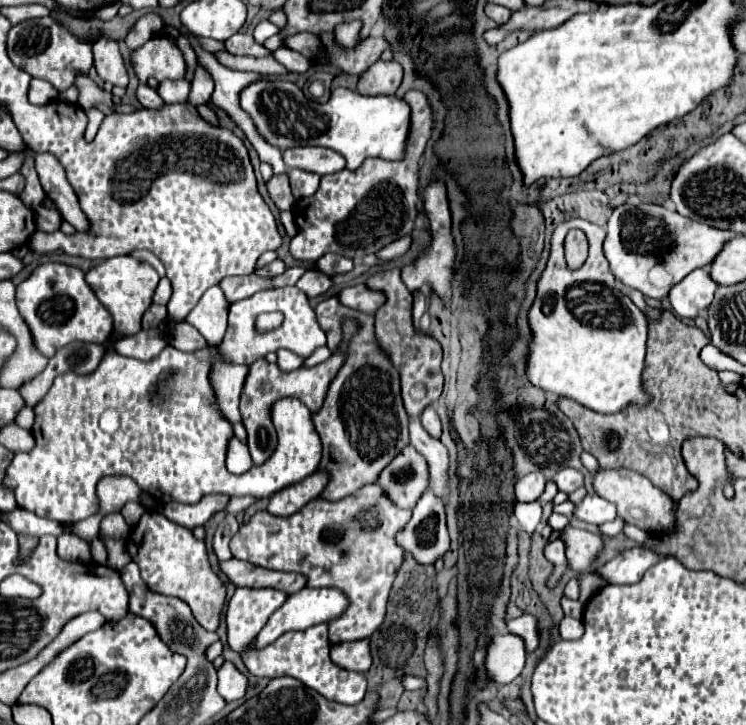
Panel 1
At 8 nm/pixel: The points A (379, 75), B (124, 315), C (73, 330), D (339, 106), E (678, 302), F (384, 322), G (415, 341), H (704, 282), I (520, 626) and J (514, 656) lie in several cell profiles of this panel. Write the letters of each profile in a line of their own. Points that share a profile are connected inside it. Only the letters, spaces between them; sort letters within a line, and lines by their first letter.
A
B
C
D
E H
F G
I
J

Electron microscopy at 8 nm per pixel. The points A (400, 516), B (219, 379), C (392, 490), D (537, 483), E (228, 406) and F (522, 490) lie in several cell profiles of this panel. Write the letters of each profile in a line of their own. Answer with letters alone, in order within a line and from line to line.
A
B E
C
D F

